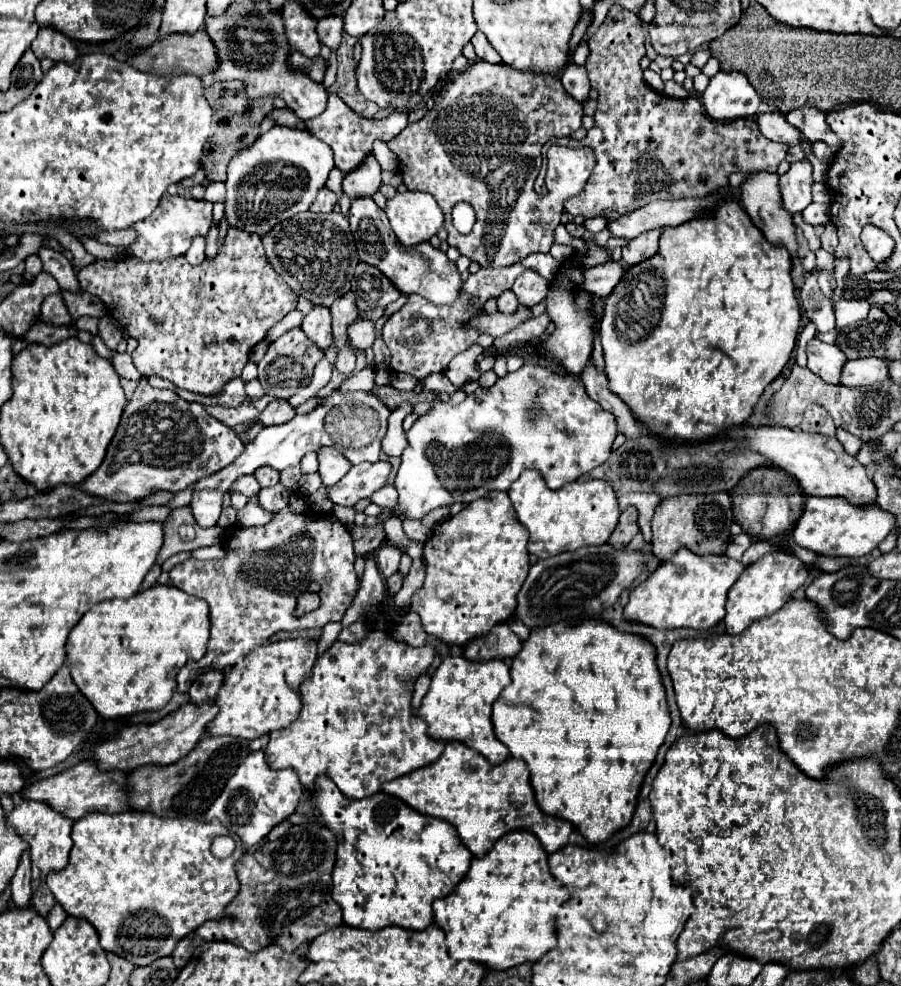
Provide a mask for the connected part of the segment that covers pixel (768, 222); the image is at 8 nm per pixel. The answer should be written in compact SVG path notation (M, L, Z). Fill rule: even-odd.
M767 171L747 173L745 181L741 183L739 189L741 189L741 203L743 203L745 211L749 213L753 223L757 223L757 227L763 231L763 235L777 245L785 245L789 249L789 253L795 255L795 249L797 249L795 227L793 227L793 221L791 221L791 213L787 213L787 209L783 207L777 173L767 173Z

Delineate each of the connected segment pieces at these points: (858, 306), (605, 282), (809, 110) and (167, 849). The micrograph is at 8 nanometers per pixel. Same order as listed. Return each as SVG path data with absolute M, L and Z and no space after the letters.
M841 299L835 309L837 327L845 327L845 321L851 321L851 317L867 317L867 313L869 313L869 305L865 301Z
M607 261L595 267L585 267L583 269L583 287L597 295L597 297L607 297L613 287L617 285L617 281L621 281L621 273L623 273L623 265L617 261Z
M799 107L799 109L785 113L785 119L789 125L799 129L811 143L813 141L825 141L831 145L833 153L839 149L841 143L837 141L837 137L833 137L833 133L829 133L829 125L825 121L823 111L819 111L815 107Z
M127 811L127 813L87 813L73 825L73 849L69 863L61 871L47 875L47 885L55 895L55 901L67 911L67 915L83 917L99 933L101 947L117 953L133 965L143 967L159 957L171 955L177 941L193 933L209 919L221 919L227 903L239 893L239 879L235 863L245 853L241 841L227 859L211 855L211 841L217 835L229 835L227 827L219 821L195 821L185 817L157 817L149 811Z

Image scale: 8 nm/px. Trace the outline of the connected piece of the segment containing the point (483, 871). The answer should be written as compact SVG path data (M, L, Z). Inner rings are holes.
M519 829L519 831L511 831L505 833L505 837L497 839L493 849L489 853L485 853L483 857L473 857L471 867L467 871L467 875L457 883L457 887L453 889L453 893L449 893L447 897L441 897L433 903L433 915L435 915L435 923L441 925L441 929L445 929L447 935L447 947L449 947L449 955L453 955L453 959L457 959L457 965L475 965L475 963L485 963L489 969L509 969L513 965L521 965L525 961L539 961L549 949L553 949L557 945L557 913L559 909L571 899L571 889L561 885L559 881L553 879L549 865L547 865L547 853L541 847L541 843L537 841L537 837L533 833L529 833L527 829Z

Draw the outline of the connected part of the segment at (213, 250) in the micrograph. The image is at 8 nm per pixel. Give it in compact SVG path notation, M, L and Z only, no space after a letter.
M212 222L206 238L205 254L207 259L215 257L215 255L217 255L218 253L218 247L217 247L218 234L219 234L219 228L214 224L214 222Z

